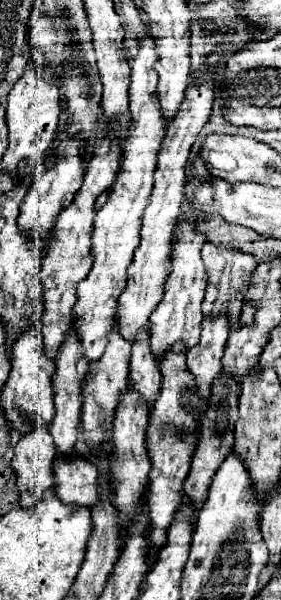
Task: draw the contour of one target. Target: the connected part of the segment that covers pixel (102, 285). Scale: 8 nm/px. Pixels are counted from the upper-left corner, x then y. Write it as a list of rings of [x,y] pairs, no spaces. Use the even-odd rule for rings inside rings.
[[[153,37],[139,39],[139,55],[129,63],[131,65],[131,87],[129,87],[129,111],[131,127],[129,135],[123,141],[123,161],[109,193],[107,203],[95,215],[93,231],[93,269],[77,287],[77,303],[73,307],[75,323],[79,323],[79,343],[83,343],[83,357],[87,361],[101,359],[107,335],[115,327],[117,301],[127,285],[127,267],[131,265],[133,251],[139,245],[141,217],[143,209],[149,203],[153,189],[153,173],[157,167],[157,155],[165,137],[165,119],[157,99],[157,71],[153,63],[157,61]]]

